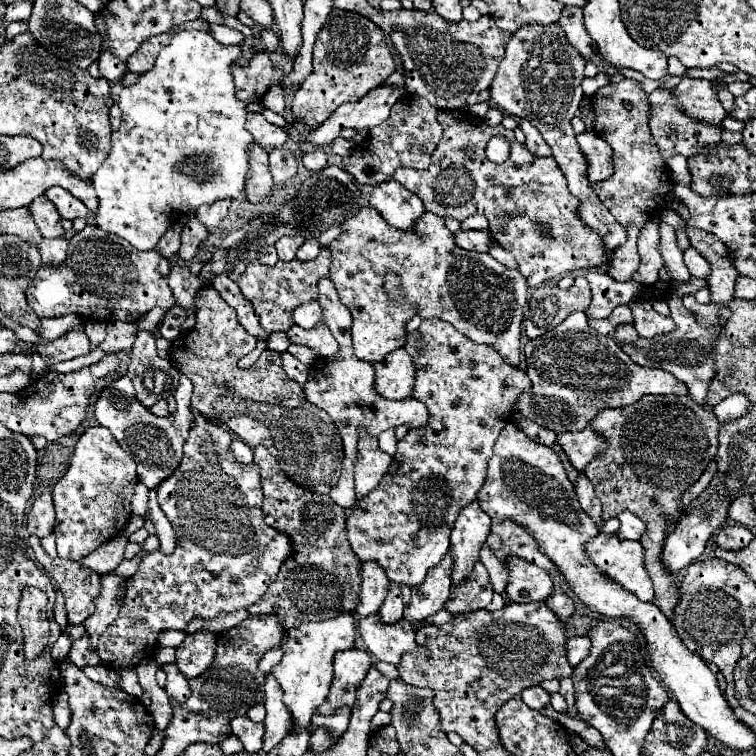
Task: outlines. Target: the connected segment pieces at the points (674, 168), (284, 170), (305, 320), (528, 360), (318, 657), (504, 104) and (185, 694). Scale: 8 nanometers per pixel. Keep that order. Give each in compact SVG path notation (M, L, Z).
M681 155L671 157L667 161L667 167L669 167L669 173L671 173L673 183L679 183L679 185L691 183L691 175L687 175L687 159L685 157L681 157Z
M271 149L269 151L269 165L273 173L273 181L277 185L293 179L297 175L297 161L289 149Z
M311 301L311 303L305 303L301 305L299 309L295 309L293 313L293 319L299 327L303 329L309 329L309 327L315 327L315 323L321 321L321 307L317 301Z
M573 313L555 329L523 345L527 375L531 389L527 389L513 405L513 421L535 421L537 425L559 433L583 431L591 419L607 407L625 407L639 401L643 395L685 395L685 383L679 383L663 369L647 369L635 365L621 347L597 331L591 331L585 313Z
M341 615L339 619L321 621L321 623L303 623L295 631L285 631L283 649L285 655L281 663L271 669L271 675L279 681L283 691L283 703L293 717L291 733L311 727L311 717L319 705L323 705L329 685L333 679L333 655L341 649L351 649L355 639L355 615Z
M559 23L523 25L515 31L515 35L511 35L511 41L505 45L505 57L499 63L495 83L491 85L491 99L509 115L527 119L543 135L543 139L551 145L553 157L563 169L563 175L567 177L569 191L581 201L579 213L583 223L595 227L595 231L599 231L607 239L607 247L617 249L625 243L627 231L603 207L595 191L591 191L585 157L581 155L575 131L571 127L571 119L579 113L579 105L583 101L583 69L585 59L579 55L579 51L575 51L575 47L571 47L571 43L567 43L567 37L563 35Z
M167 663L167 665L161 665L161 669L167 673L165 691L167 691L169 699L173 699L177 703L185 703L189 699L189 695L191 695L191 689L189 689L187 679L179 671L179 667L175 663Z

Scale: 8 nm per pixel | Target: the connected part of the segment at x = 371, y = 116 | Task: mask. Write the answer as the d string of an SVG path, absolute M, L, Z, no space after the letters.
M379 85L371 89L359 103L341 105L331 115L331 119L327 119L327 123L323 123L319 129L313 129L307 135L307 141L321 147L321 145L331 143L343 127L371 129L389 117L393 103L397 103L403 95L405 95L403 87Z

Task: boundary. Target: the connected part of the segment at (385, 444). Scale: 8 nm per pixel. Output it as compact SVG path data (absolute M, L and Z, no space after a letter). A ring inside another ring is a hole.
M393 429L383 431L379 435L379 447L381 447L381 451L387 451L389 455L395 455L395 445L397 445L397 439L395 439L395 431Z

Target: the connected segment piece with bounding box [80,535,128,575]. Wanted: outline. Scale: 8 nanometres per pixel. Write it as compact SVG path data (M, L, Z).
M119 535L103 543L93 553L81 559L85 567L93 569L99 575L113 571L124 558L127 537Z

